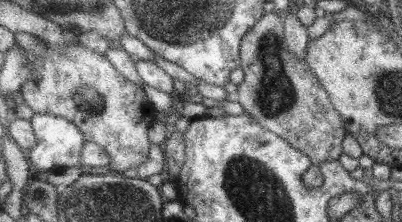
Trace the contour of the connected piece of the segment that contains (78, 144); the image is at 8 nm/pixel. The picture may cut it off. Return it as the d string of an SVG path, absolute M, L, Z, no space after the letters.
M32 113L29 120L36 136L36 145L26 151L32 173L78 166L85 139L73 123L64 117L44 113Z

